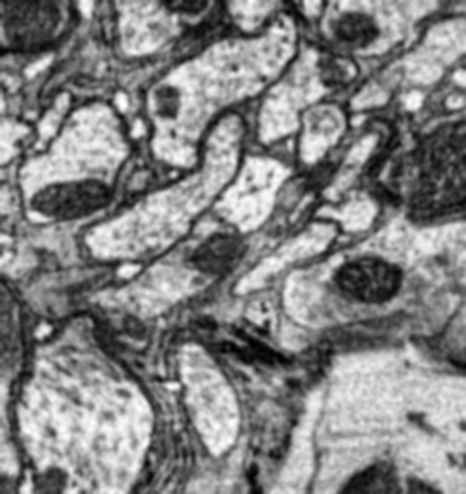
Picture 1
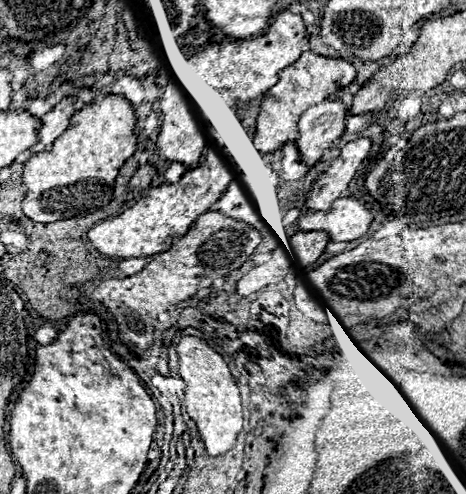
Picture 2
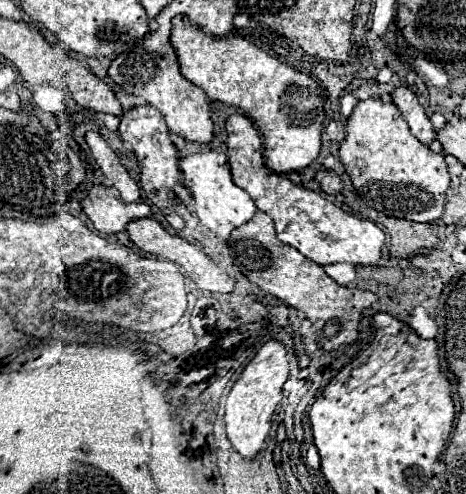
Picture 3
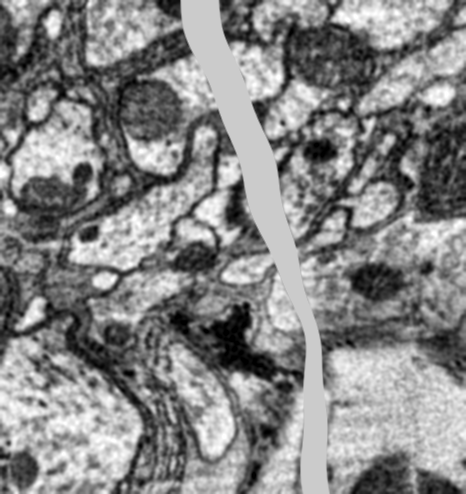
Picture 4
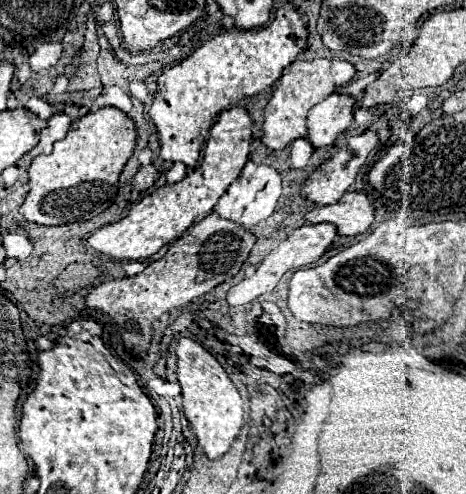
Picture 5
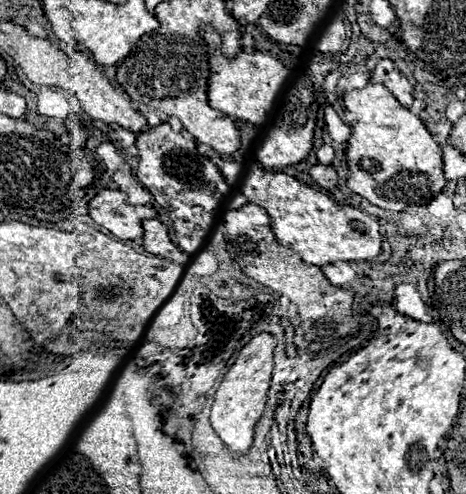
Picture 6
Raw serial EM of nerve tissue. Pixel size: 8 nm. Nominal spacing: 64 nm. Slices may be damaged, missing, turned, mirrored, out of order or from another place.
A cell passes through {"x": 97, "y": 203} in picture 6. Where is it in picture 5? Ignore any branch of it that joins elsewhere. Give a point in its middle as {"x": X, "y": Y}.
{"x": 353, "y": 214}

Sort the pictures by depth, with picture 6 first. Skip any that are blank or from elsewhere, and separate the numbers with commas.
6, 4, 3, 1, 2, 5

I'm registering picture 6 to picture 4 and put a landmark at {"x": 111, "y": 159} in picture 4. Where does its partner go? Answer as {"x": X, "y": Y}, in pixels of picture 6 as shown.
{"x": 330, "y": 148}

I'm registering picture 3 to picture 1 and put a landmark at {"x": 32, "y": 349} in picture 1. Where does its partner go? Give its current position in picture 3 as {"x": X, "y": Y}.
{"x": 433, "y": 349}

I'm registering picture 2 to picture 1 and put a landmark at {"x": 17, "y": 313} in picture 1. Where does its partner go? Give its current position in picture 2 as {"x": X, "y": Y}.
{"x": 21, "y": 309}

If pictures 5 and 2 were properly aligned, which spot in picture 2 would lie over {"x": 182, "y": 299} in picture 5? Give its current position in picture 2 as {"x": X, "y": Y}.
{"x": 184, "y": 296}

